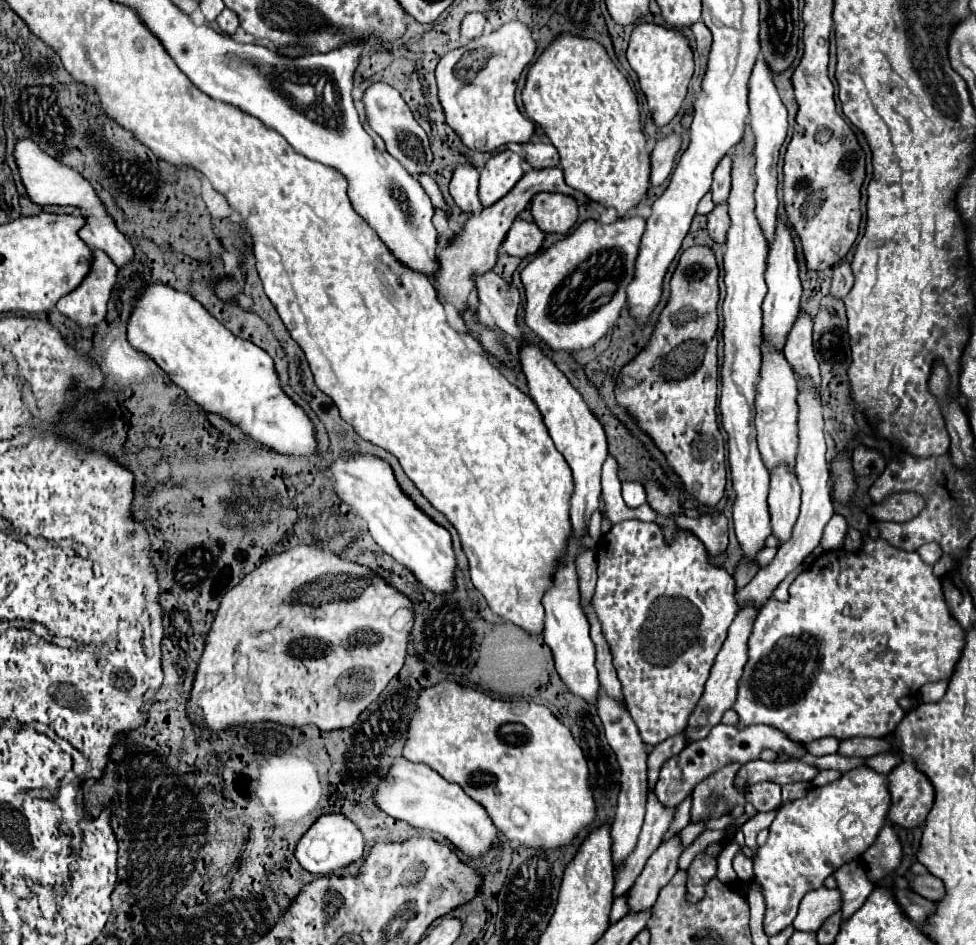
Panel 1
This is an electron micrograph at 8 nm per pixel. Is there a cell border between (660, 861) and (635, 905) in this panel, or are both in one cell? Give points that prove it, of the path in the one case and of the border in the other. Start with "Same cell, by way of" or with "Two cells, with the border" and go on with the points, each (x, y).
Same cell, by way of (647, 891)

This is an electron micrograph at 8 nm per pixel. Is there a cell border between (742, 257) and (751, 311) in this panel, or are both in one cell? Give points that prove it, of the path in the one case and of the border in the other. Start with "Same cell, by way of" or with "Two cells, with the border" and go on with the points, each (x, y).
Same cell, by way of (752, 296)

